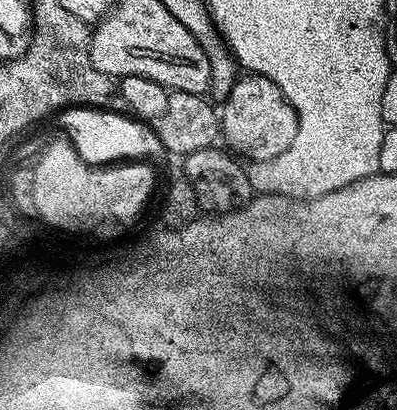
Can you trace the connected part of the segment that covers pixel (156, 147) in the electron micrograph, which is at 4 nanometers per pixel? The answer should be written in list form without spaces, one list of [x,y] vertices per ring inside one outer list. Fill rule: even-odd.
[[[72,105],[58,113],[62,128],[69,132],[68,139],[83,161],[108,164],[123,159],[151,158],[147,156],[159,158],[166,155],[166,148],[150,125],[130,115],[127,117],[105,109],[99,106]]]

